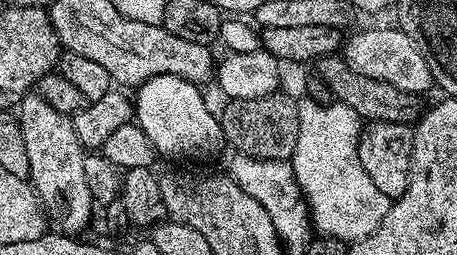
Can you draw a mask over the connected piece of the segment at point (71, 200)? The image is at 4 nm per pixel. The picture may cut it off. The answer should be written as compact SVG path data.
M29 92L17 107L19 131L29 156L29 182L33 187L43 213L56 222L58 229L68 236L82 235L82 230L91 222L91 213L97 204L91 198L89 184L85 181L85 148L77 140L68 115L57 112L47 104L38 92Z

